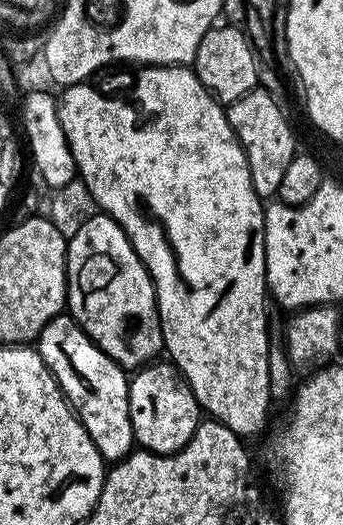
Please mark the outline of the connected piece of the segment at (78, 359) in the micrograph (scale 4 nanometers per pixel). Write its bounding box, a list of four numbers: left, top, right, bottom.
[35,315,135,463]

